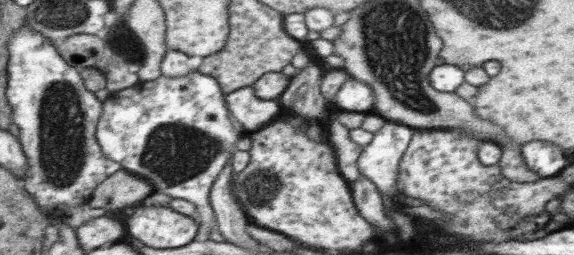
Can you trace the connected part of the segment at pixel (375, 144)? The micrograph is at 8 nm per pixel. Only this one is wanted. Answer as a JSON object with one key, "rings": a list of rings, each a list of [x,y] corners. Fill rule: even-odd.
{"rings":[[[385,121],[373,132],[371,141],[363,146],[357,160],[361,176],[371,180],[379,193],[390,197],[400,210],[402,207],[397,203],[400,192],[396,190],[395,180],[400,157],[411,137],[410,130],[409,126]]]}

